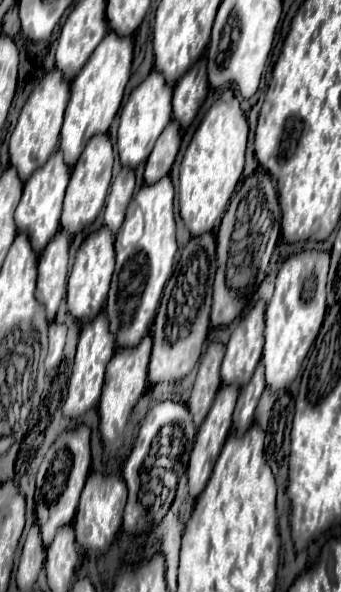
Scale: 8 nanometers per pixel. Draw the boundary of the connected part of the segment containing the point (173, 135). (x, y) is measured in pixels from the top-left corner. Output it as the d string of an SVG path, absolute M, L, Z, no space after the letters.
M171 121L161 137L157 139L157 145L153 147L153 153L147 159L147 167L145 167L145 183L151 185L155 181L159 181L161 177L165 177L177 157L179 151L179 143L181 143L181 135L179 135L179 125L177 121Z

